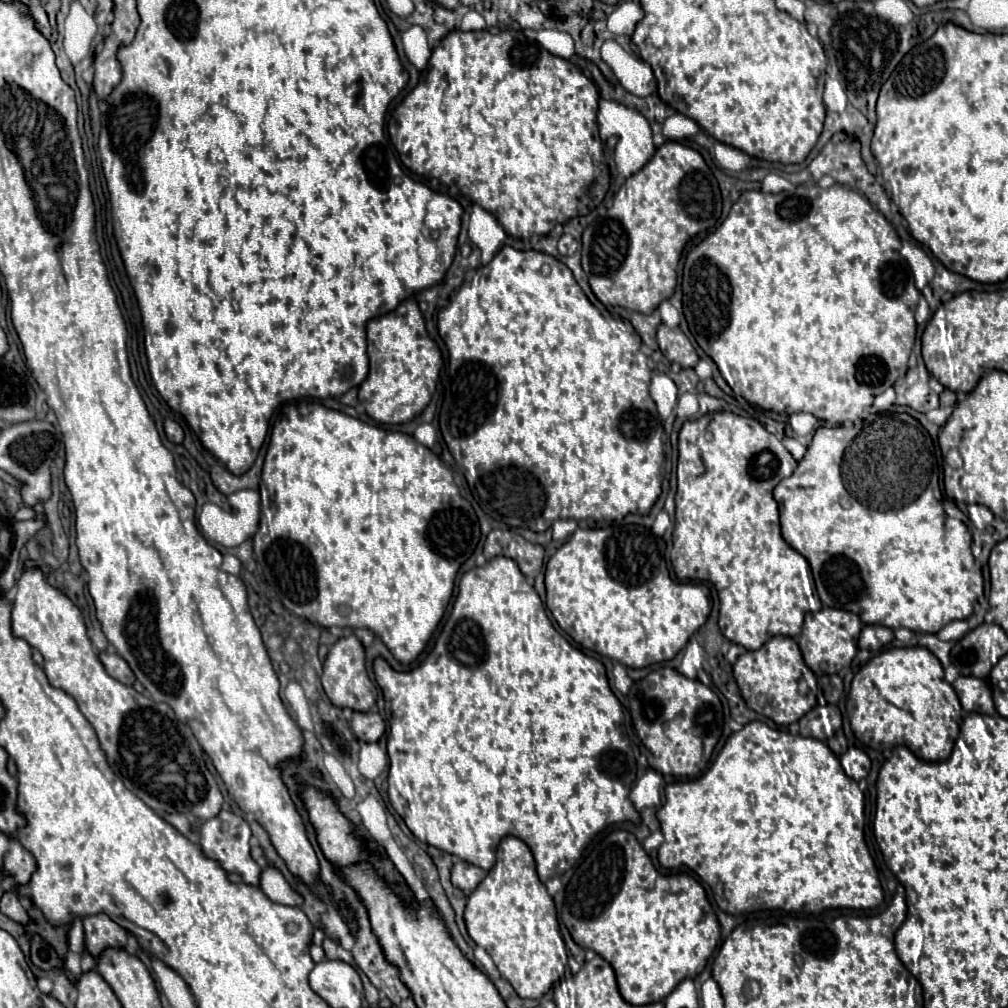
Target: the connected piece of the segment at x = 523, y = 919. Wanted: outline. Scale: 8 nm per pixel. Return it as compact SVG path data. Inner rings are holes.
M515 836L501 840L497 864L467 900L465 922L469 936L487 950L501 976L521 998L541 998L564 976L567 947L559 934L555 904L539 880L533 854L523 840Z

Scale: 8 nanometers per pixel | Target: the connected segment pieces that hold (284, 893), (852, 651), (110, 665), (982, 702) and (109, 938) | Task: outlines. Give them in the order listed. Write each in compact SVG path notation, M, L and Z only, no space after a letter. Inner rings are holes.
M267 864L267 868L261 870L259 888L273 902L279 902L285 906L301 906L303 904L303 896L291 888L291 884L285 880L285 876L273 864Z
M821 608L819 612L805 614L805 624L801 634L797 636L797 644L801 648L801 654L807 666L819 676L837 674L841 668L849 666L857 654L857 636L861 628L863 624L859 616L853 612L845 612L837 608Z
M101 652L101 654L99 654L99 660L101 660L101 664L105 666L105 670L107 670L109 676L113 676L115 680L119 680L119 682L123 682L123 684L127 684L127 686L133 686L135 676L133 676L131 668L127 666L127 662L125 662L119 654Z
M959 676L953 682L953 688L955 688L955 692L959 696L959 702L961 702L961 708L965 712L985 712L989 716L995 714L991 688L983 678Z
M105 914L87 916L83 920L83 928L85 928L85 948L95 960L107 948L127 946L127 932Z

